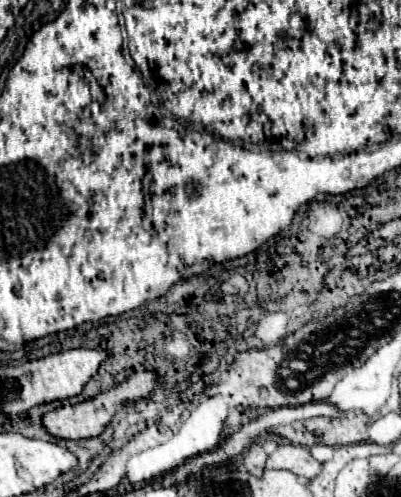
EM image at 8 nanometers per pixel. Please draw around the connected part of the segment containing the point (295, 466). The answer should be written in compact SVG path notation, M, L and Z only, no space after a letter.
M282 444L278 450L268 458L266 468L274 470L290 470L306 480L312 480L320 474L320 462L314 460L306 446L298 444Z

